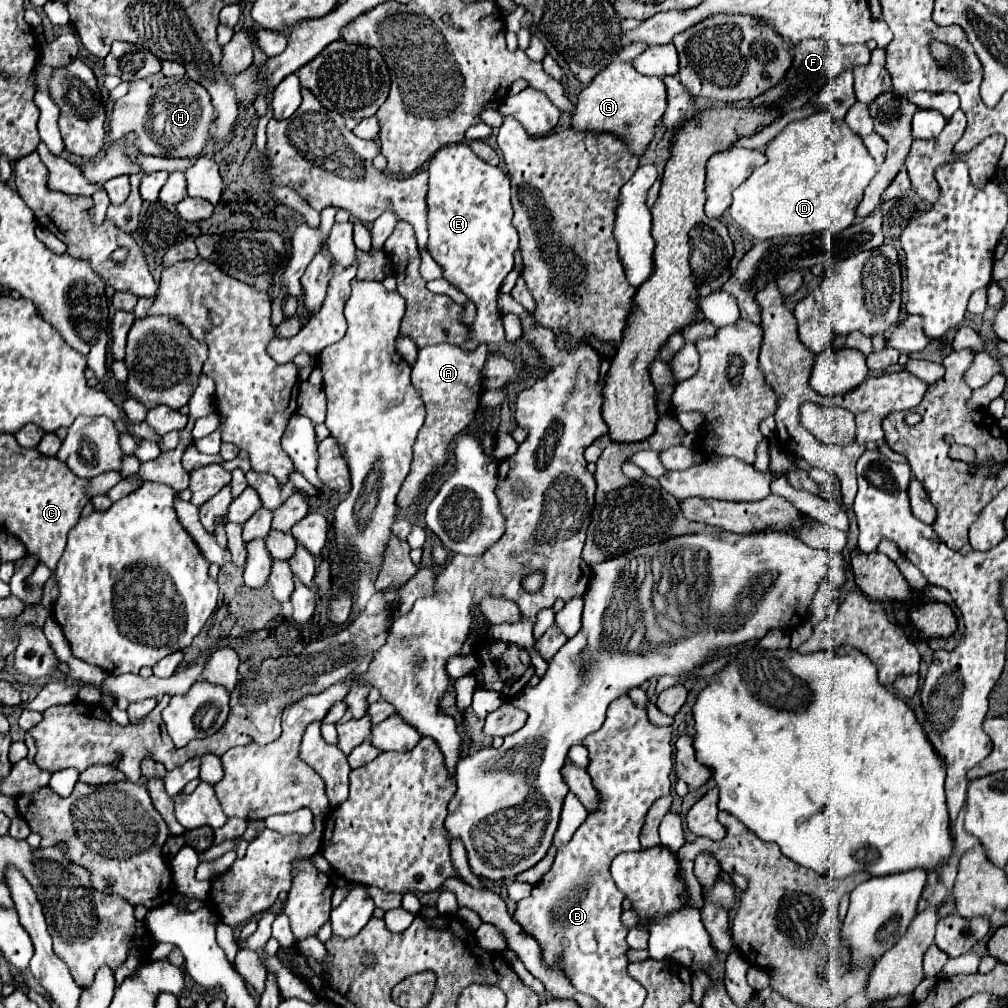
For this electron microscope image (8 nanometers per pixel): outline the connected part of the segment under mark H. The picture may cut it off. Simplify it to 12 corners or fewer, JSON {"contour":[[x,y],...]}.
{"contour":[[161,73],[115,101],[111,139],[195,157],[215,123],[209,93]]}

